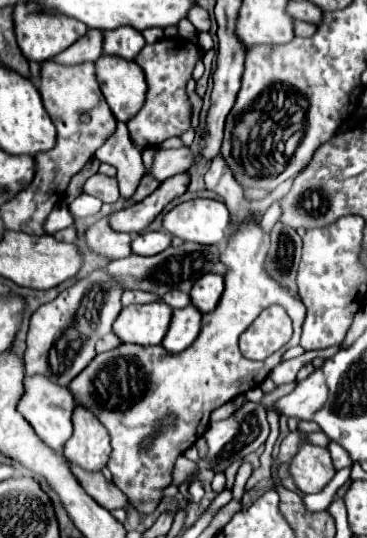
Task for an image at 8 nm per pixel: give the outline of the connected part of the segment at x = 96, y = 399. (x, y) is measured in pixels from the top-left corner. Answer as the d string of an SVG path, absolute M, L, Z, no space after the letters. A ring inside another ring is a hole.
M247 221L247 223L237 225L235 233L227 239L225 251L221 251L221 261L227 265L223 297L219 299L219 305L211 313L203 315L201 333L199 333L197 341L193 341L193 345L189 345L189 349L173 355L173 353L167 353L161 345L141 347L141 345L123 343L109 353L99 353L69 383L69 389L75 395L75 401L79 405L87 407L91 413L95 413L101 419L101 423L107 427L107 431L111 435L111 455L109 455L107 469L113 475L113 483L127 495L129 505L135 507L139 511L139 515L153 513L155 507L161 503L163 489L171 483L171 471L173 471L175 459L179 455L183 455L199 437L203 437L203 433L209 427L211 411L221 407L223 403L235 399L237 395L243 395L253 387L259 387L263 383L263 379L271 373L271 369L283 361L283 353L289 347L299 345L301 325L305 319L305 305L301 303L301 299L295 299L287 289L279 287L277 283L271 281L269 275L265 275L263 263L265 263L267 249L269 249L269 235L265 235L261 231L259 221ZM273 303L281 305L289 313L289 317L293 321L293 337L285 347L281 347L277 353L269 355L267 359L249 361L241 355L237 339L257 319L257 315ZM167 415L173 415L175 421L167 423L165 421ZM151 435L155 435L151 445L141 447L141 443Z

